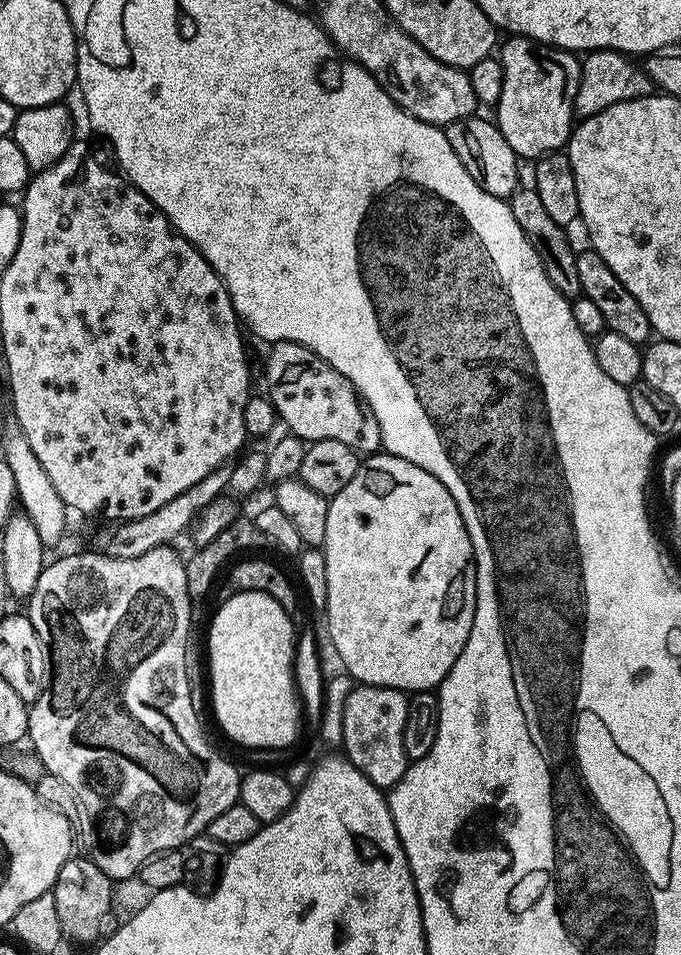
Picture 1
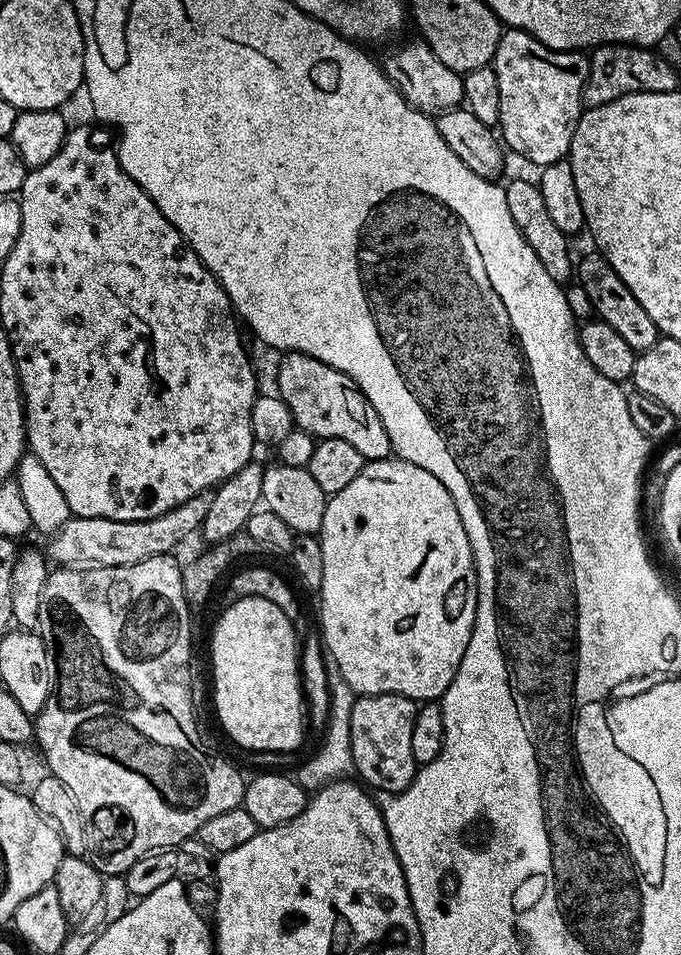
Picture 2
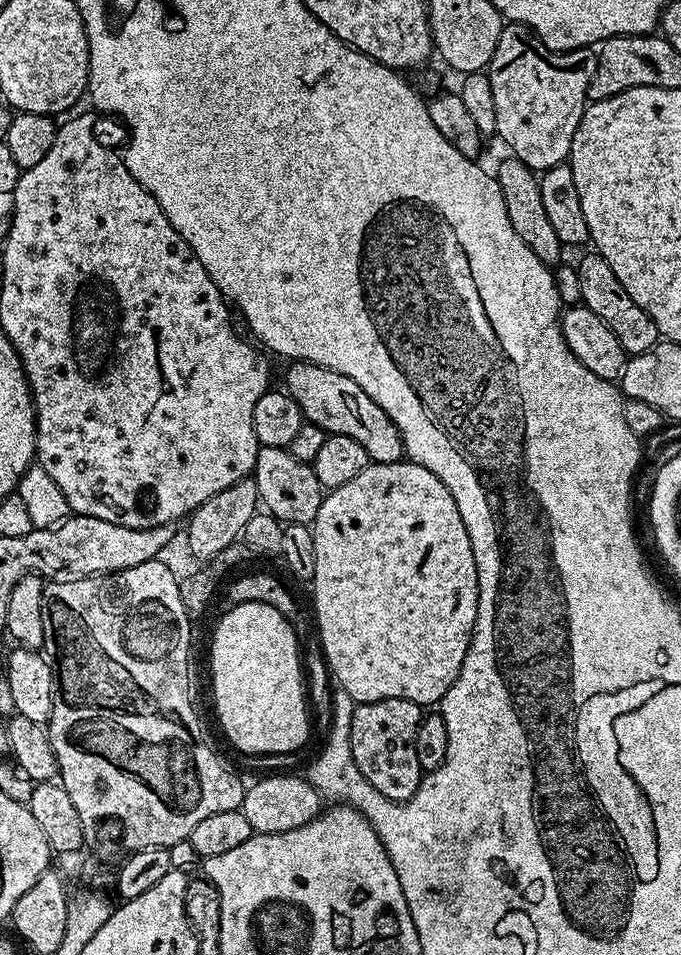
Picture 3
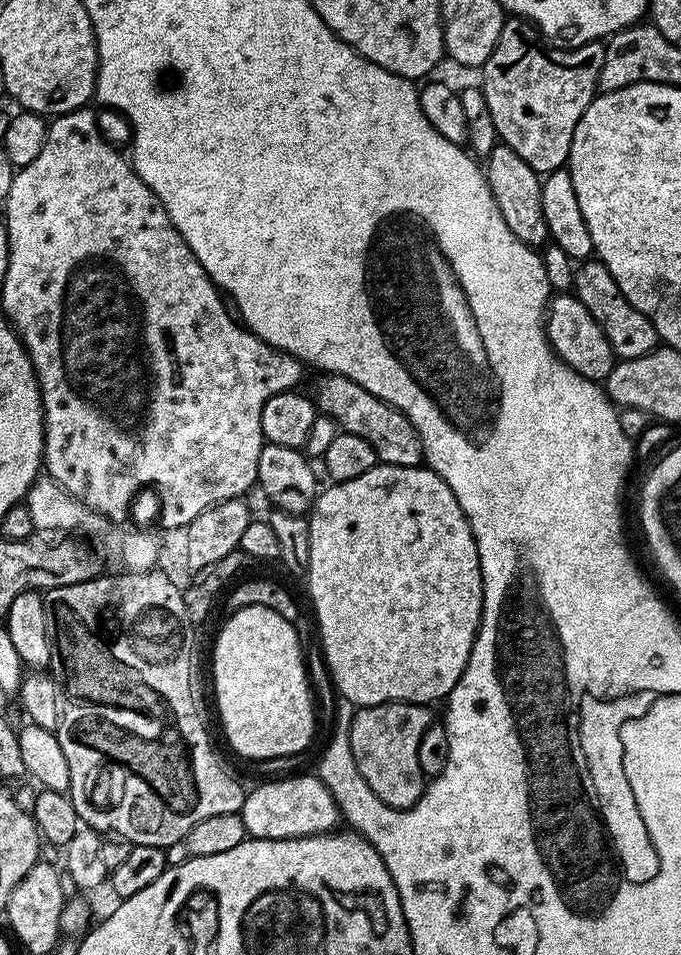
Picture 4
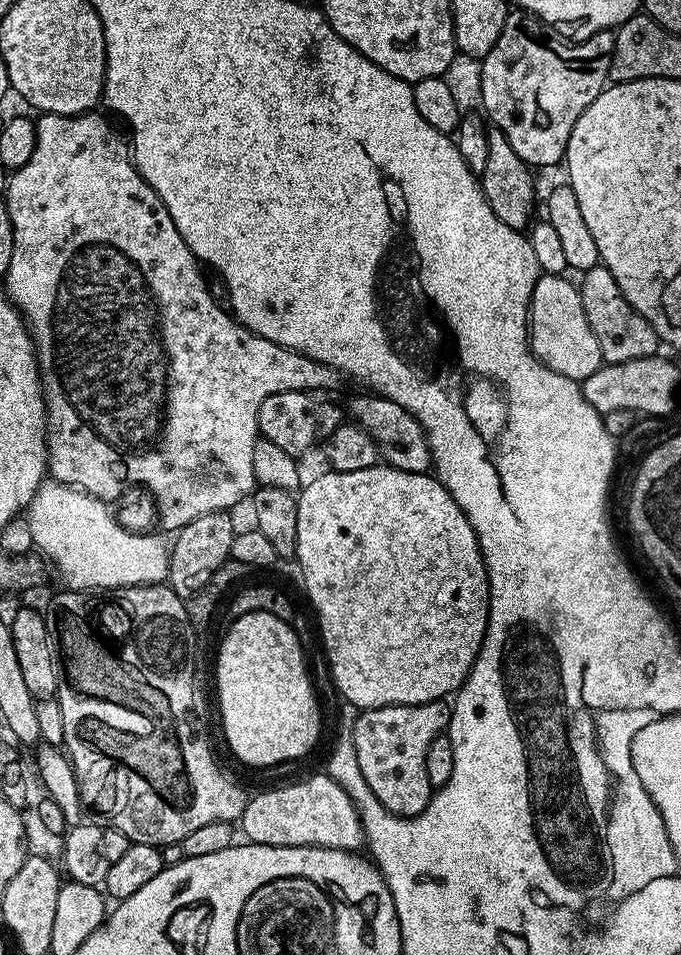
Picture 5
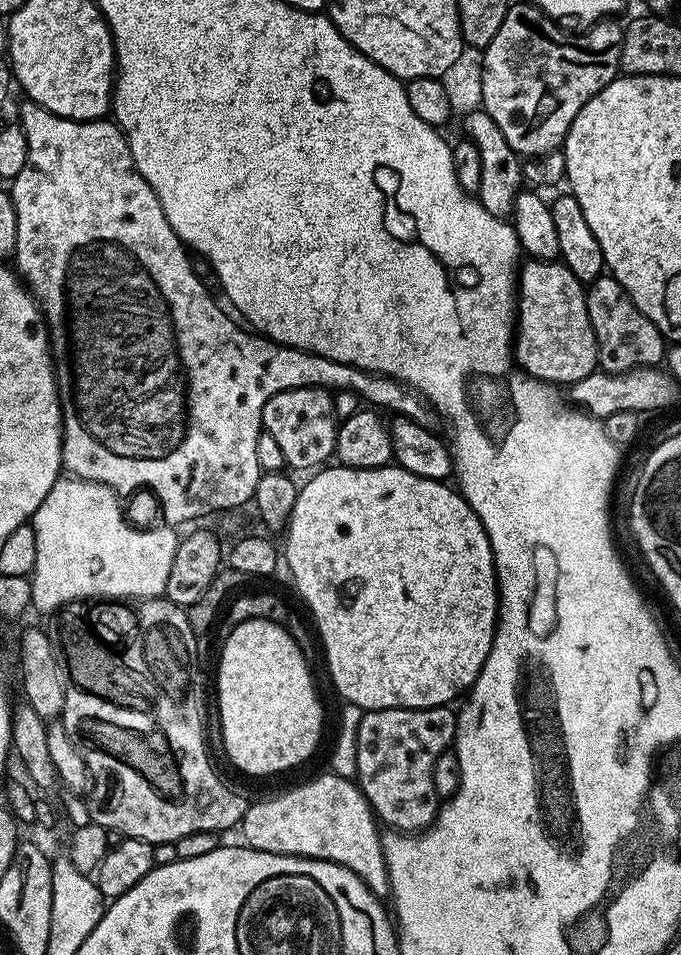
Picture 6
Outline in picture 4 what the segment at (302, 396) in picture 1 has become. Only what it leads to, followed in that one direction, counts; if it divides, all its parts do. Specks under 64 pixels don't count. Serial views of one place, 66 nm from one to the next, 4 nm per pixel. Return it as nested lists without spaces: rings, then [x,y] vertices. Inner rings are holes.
[[[324,374],[319,378],[320,385],[314,395],[317,409],[325,416],[333,416],[343,431],[358,434],[358,438],[366,438],[366,442],[374,446],[379,463],[415,468],[424,460],[424,447],[416,427],[397,408],[392,408],[385,400],[379,400],[370,394],[370,390],[358,386],[358,382],[345,376]]]

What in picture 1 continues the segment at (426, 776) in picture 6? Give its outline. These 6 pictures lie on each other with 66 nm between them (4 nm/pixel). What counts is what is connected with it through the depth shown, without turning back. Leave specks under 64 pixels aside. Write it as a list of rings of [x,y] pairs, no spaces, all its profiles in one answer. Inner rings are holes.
[[[356,684],[346,698],[346,710],[342,710],[343,755],[382,790],[393,788],[406,774],[410,763],[402,742],[407,709],[408,696],[396,688]]]

